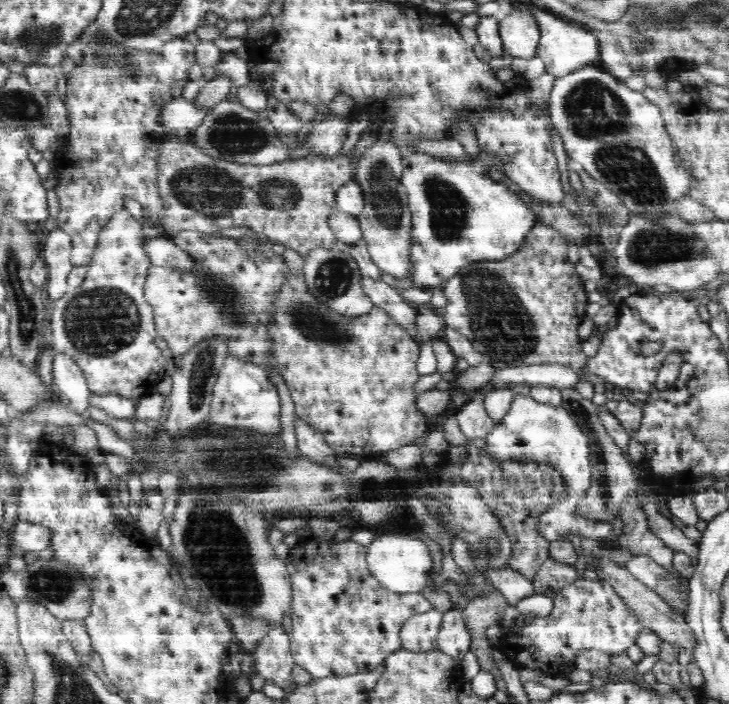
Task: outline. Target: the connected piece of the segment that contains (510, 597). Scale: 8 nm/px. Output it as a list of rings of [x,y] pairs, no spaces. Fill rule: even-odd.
[[[510,565],[490,571],[489,581],[506,599],[508,605],[515,605],[519,600],[535,593],[534,583]]]

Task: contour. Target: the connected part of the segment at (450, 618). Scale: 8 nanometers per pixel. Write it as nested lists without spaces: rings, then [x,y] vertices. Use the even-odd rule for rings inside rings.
[[[451,608],[443,615],[438,632],[438,648],[457,661],[470,651],[470,635],[462,617],[463,613]]]

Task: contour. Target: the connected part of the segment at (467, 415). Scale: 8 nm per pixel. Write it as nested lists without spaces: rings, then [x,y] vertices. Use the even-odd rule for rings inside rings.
[[[486,389],[473,392],[468,403],[454,415],[469,443],[484,442],[496,424],[484,407],[485,393]]]

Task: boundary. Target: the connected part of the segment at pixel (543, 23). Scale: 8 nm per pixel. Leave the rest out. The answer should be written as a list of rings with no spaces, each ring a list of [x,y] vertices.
[[[525,4],[525,7],[534,14],[534,18],[537,18],[538,28],[541,31],[537,56],[545,63],[548,74],[552,74],[555,78],[567,76],[570,72],[578,71],[596,60],[599,42],[588,28],[580,28],[574,22],[561,18],[539,6]]]

